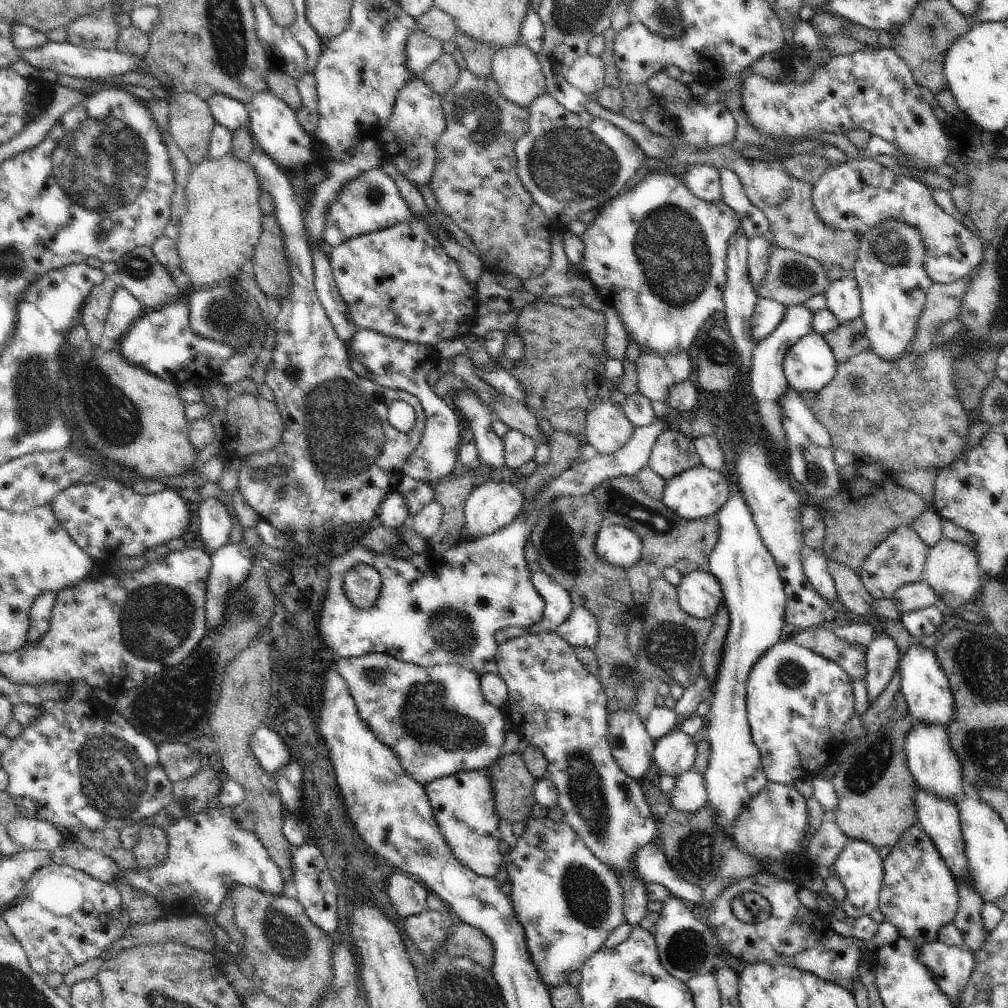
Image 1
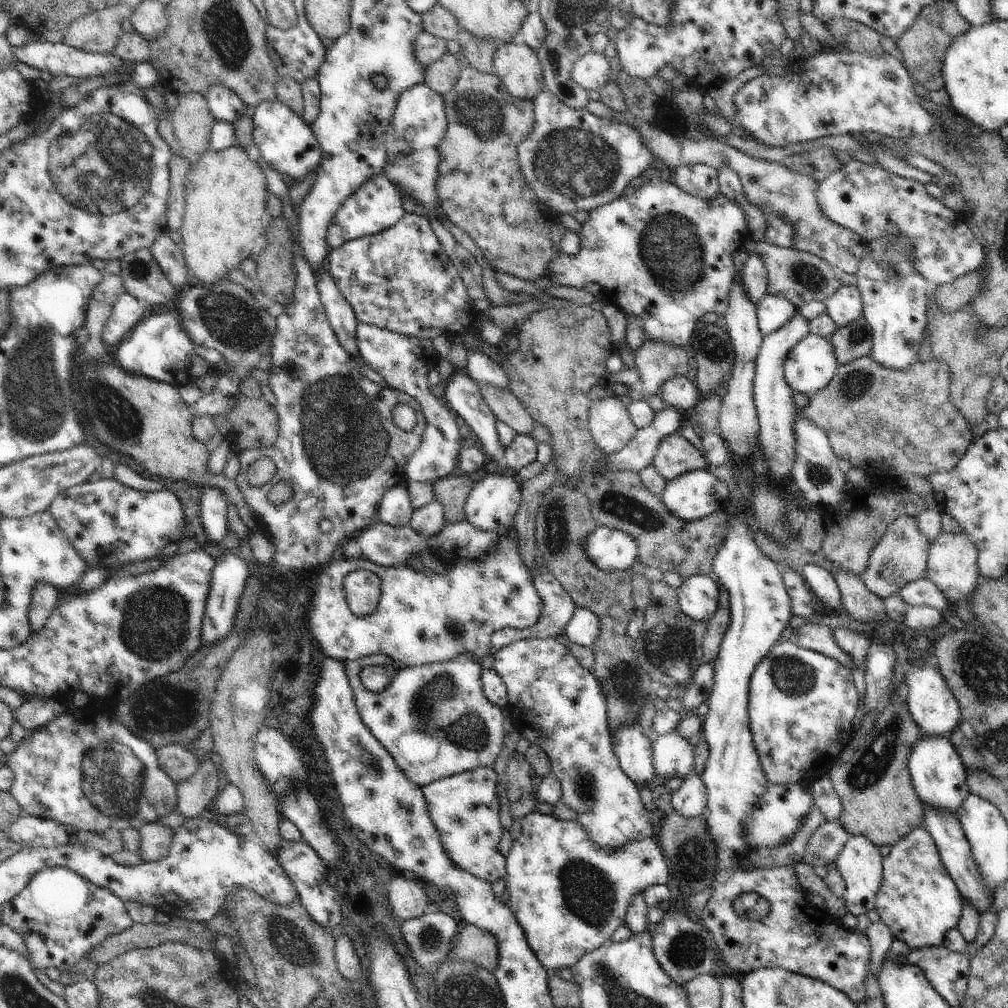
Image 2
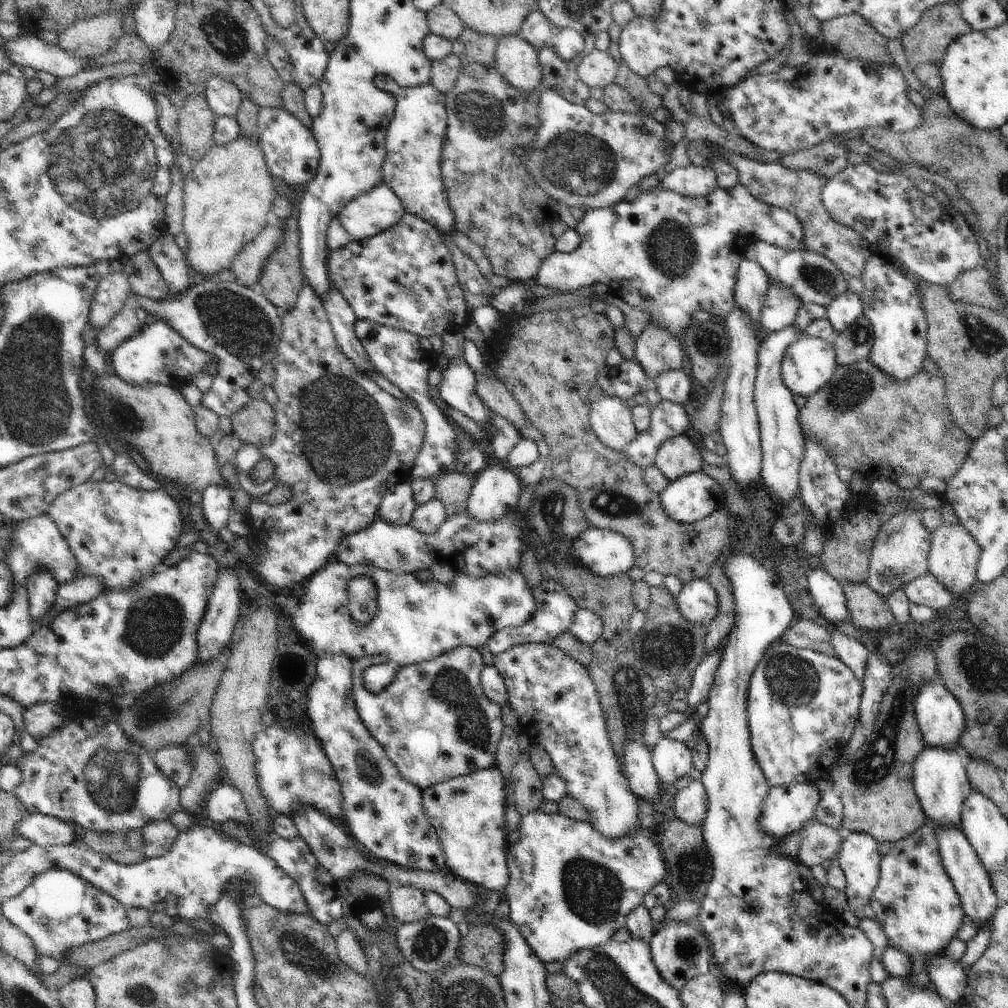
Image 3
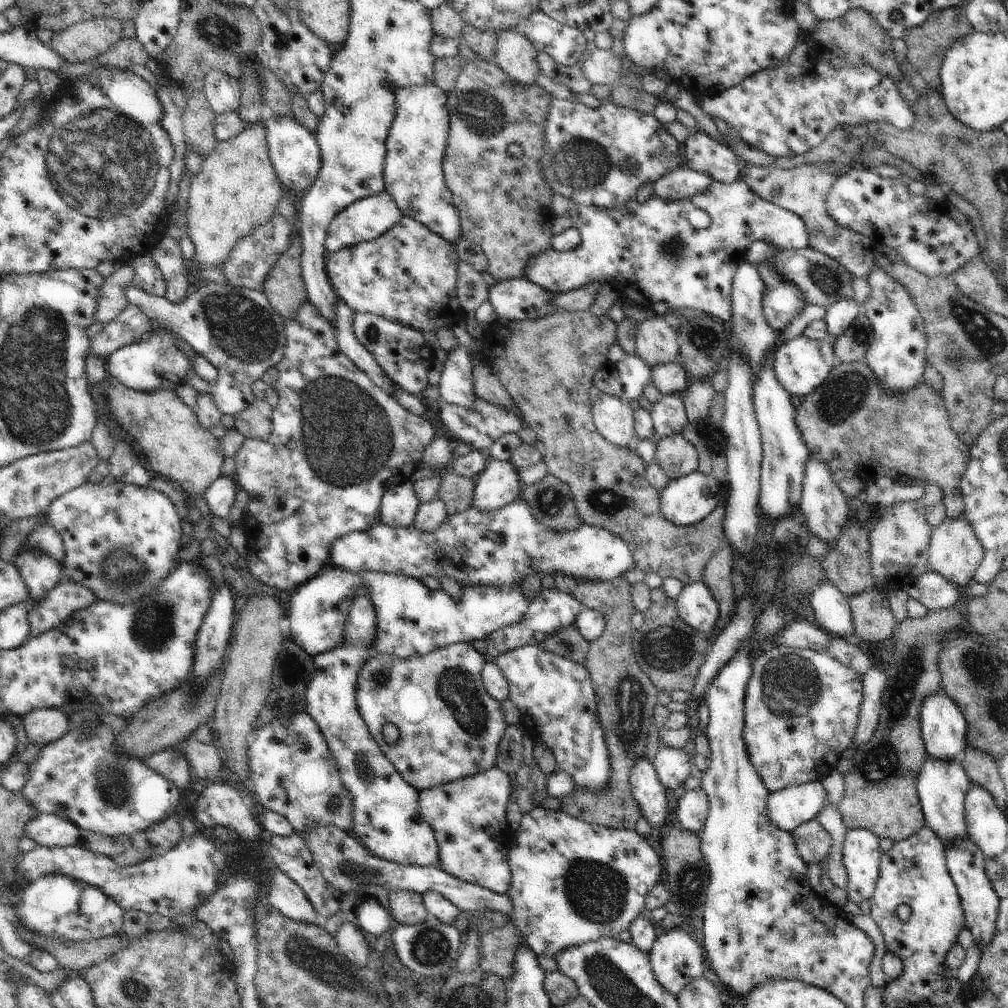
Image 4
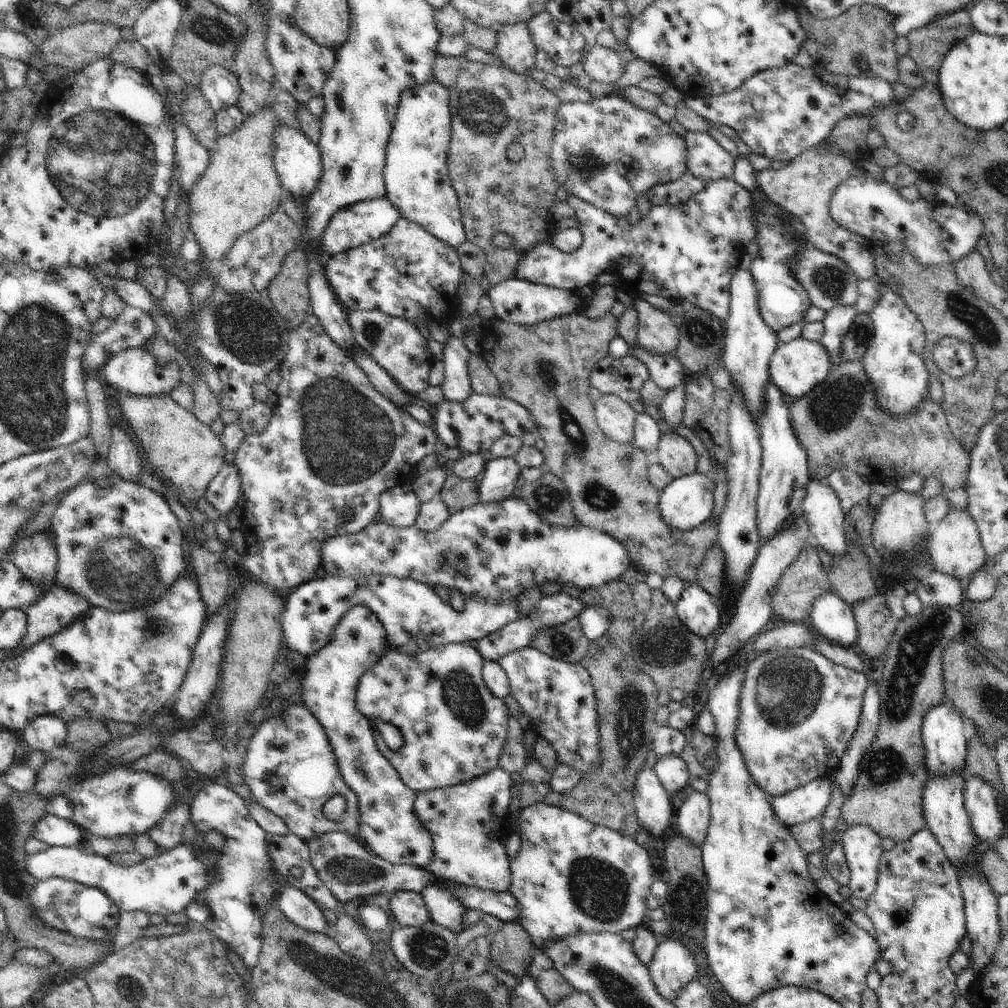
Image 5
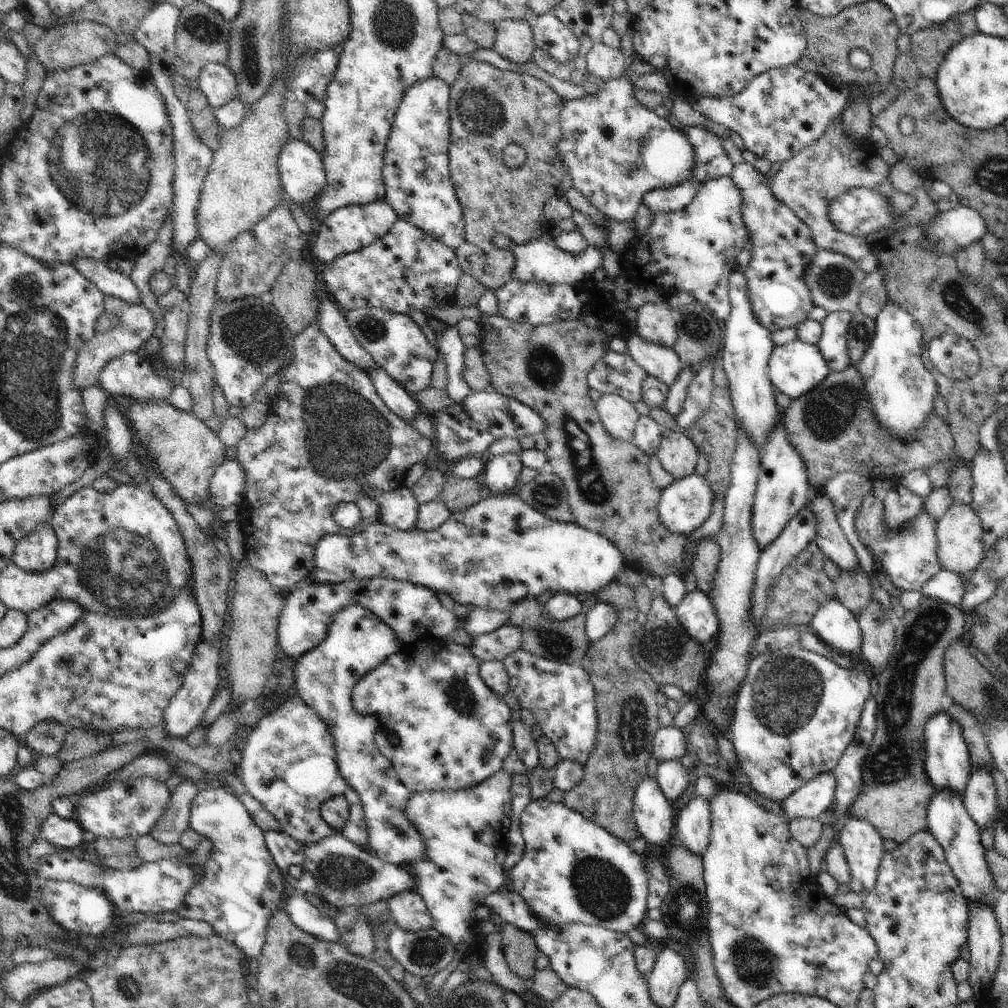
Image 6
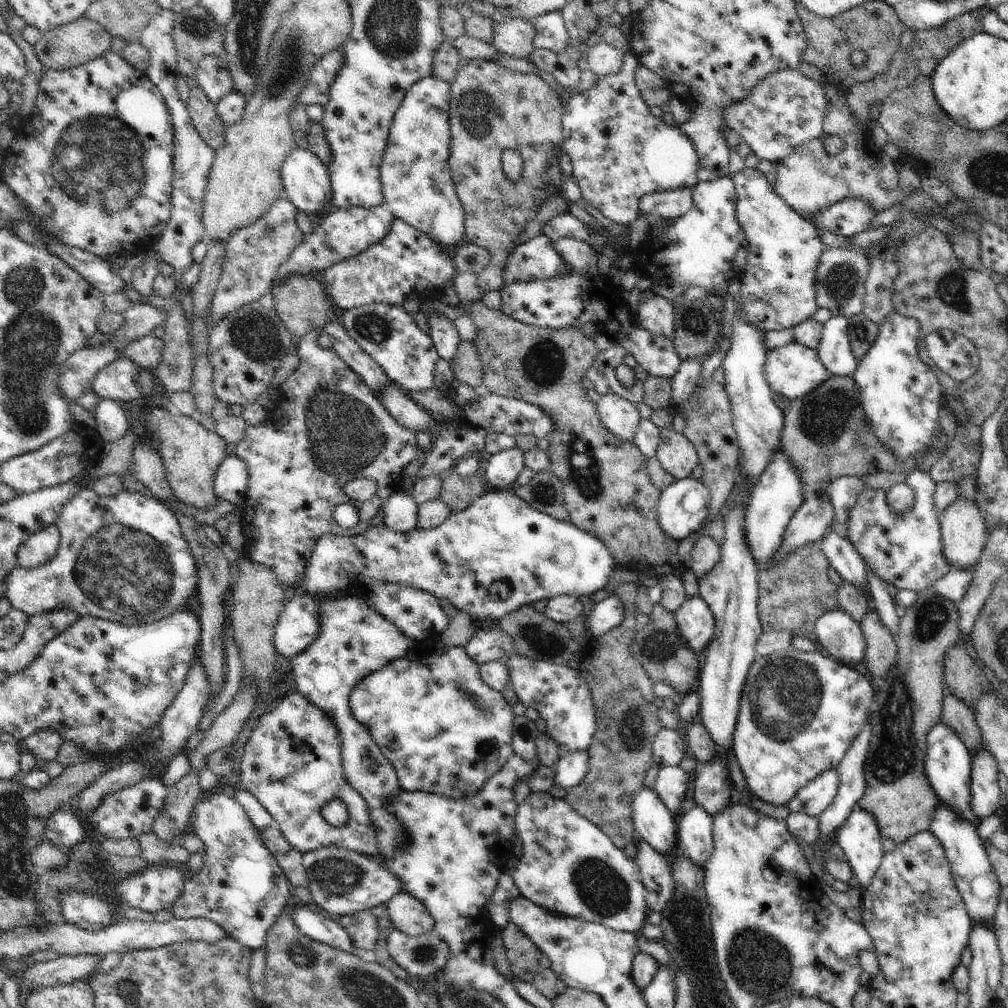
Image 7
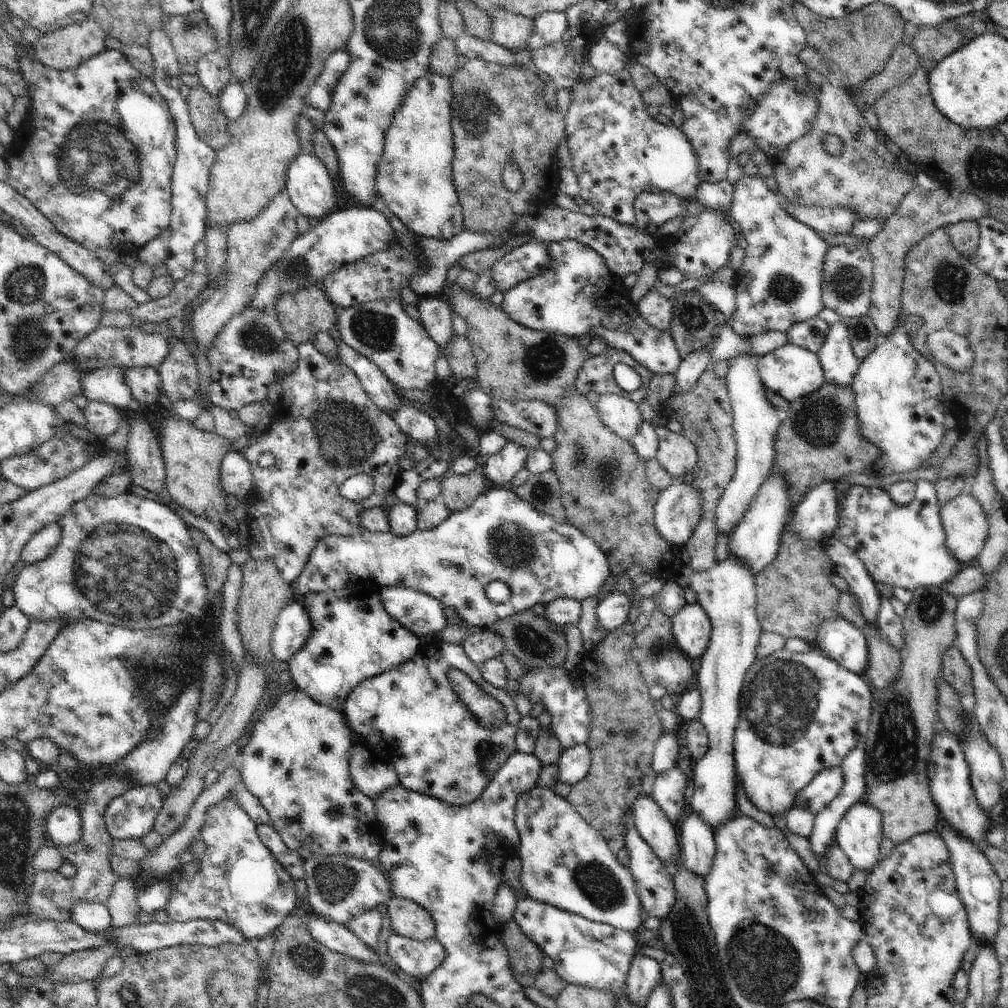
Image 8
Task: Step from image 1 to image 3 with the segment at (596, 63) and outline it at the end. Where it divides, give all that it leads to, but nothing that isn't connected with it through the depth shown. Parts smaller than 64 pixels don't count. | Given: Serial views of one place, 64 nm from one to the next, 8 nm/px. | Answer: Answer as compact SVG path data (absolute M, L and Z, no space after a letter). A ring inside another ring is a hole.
M598 49L587 54L578 65L578 78L590 88L604 88L614 83L618 76L619 64L608 54Z

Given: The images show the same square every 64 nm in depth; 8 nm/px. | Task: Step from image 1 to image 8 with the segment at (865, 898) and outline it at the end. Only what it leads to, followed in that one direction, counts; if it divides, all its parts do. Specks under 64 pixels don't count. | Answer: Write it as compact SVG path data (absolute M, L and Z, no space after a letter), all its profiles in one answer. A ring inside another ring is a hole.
M860 800L841 819L834 843L842 848L854 869L870 874L882 860L880 843L883 838L880 812Z

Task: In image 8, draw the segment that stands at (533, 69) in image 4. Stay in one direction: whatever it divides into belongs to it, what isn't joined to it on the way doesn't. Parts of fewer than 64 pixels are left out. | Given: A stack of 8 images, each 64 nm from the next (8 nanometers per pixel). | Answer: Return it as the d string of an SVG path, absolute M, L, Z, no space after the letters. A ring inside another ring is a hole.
M500 10L494 12L491 22L491 42L505 47L512 54L528 50L528 40L534 33L534 20Z

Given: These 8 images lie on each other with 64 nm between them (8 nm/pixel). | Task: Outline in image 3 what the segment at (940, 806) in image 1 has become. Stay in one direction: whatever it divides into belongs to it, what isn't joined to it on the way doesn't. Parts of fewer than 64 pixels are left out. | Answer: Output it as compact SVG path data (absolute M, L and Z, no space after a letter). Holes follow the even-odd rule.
M935 828L934 832L938 838L943 865L960 895L965 915L970 918L970 922L974 922L978 930L992 928L994 914L998 910L998 897L994 892L989 873L982 866L982 860L978 858L978 852L958 828Z

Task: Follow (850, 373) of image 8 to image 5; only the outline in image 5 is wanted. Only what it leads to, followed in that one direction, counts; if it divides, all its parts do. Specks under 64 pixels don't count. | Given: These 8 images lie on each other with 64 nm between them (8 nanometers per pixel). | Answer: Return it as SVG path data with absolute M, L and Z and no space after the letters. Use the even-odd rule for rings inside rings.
M834 306L832 310L826 311L822 321L825 328L824 336L819 341L830 356L832 368L844 362L842 360L842 339L857 315L855 306Z

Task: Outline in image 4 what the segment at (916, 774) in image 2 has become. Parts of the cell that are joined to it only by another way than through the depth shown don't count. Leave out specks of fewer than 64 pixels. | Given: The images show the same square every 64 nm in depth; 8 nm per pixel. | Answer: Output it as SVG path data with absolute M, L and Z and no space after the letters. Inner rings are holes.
M928 758L922 764L922 770L918 774L916 788L920 804L924 813L925 824L938 836L944 846L968 840L968 826L966 824L965 798L971 780L968 778L961 762L954 760L936 760Z

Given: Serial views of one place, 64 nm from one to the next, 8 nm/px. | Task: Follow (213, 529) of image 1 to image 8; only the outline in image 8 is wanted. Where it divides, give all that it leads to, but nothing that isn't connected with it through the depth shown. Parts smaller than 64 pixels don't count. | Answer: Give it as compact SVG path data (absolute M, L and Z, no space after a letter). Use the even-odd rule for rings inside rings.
M229 451L221 463L219 480L222 491L228 496L234 496L238 501L249 499L252 490L253 473L241 452Z

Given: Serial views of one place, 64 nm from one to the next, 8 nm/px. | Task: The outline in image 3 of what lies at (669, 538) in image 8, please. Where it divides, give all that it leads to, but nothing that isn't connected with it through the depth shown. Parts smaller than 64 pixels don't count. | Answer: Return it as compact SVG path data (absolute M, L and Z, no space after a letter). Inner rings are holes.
M696 471L669 481L659 496L664 512L672 520L694 524L724 507L726 492L716 479Z

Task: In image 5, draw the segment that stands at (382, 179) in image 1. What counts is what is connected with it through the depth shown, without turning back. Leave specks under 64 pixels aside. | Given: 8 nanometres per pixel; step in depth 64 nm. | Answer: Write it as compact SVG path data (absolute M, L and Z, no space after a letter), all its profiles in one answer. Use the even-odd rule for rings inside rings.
M385 196L379 199L366 200L366 202L353 203L346 208L338 210L336 214L330 219L322 240L320 240L319 252L326 253L329 258L342 254L346 250L358 248L363 244L368 244L378 240L382 235L388 234L398 219L400 213L396 210L396 206L388 200Z

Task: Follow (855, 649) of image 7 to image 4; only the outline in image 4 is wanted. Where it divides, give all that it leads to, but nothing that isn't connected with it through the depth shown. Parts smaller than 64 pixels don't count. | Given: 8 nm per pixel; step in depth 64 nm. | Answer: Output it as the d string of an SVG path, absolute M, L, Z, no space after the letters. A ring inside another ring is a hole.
M820 582L814 586L810 607L816 626L831 637L846 638L855 633L849 598L846 598L832 582Z

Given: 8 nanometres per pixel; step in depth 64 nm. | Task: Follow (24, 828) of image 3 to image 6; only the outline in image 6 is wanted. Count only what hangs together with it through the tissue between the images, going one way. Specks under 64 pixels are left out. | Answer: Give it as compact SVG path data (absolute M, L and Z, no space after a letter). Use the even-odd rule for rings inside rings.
M52 813L46 818L46 822L43 822L38 839L71 851L84 842L84 831L73 817L63 818Z

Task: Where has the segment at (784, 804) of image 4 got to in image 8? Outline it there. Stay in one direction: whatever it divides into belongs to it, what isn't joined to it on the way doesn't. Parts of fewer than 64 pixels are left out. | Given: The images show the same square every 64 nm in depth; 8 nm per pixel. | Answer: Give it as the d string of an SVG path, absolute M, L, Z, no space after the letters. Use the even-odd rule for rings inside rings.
M841 766L825 769L798 794L793 807L818 815L838 795L843 786Z

